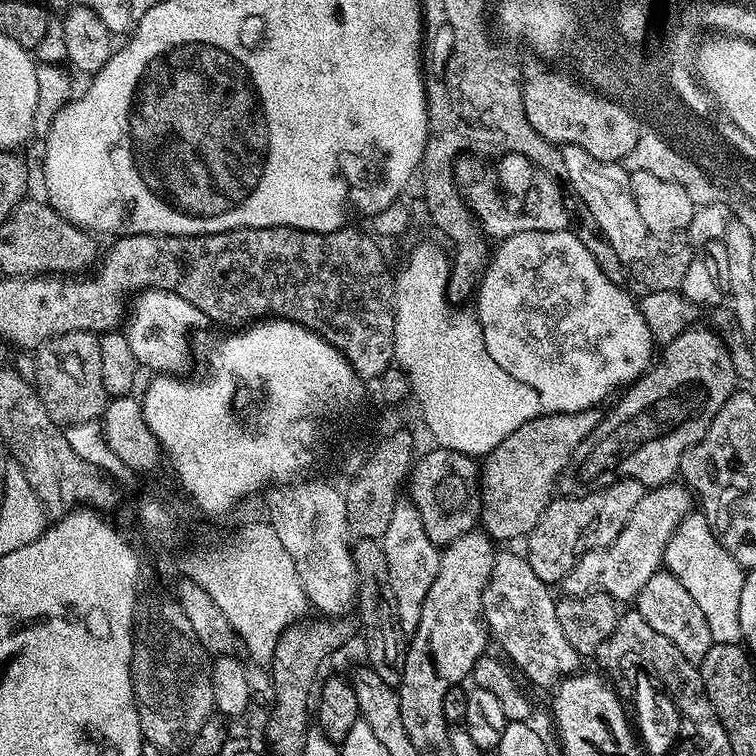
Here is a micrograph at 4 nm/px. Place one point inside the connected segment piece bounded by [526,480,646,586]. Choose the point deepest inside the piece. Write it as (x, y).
(573, 525)

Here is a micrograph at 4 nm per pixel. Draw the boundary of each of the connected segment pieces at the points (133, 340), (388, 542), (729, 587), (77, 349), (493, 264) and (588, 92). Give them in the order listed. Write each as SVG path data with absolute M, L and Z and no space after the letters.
M145 288L133 300L126 316L126 335L141 369L149 368L152 374L183 373L180 371L188 364L188 335L206 324L202 310L186 302L186 298L178 298L178 294L157 288Z
M401 498L390 514L390 526L382 537L386 562L390 570L392 599L396 605L396 622L401 629L415 630L422 618L422 606L430 586L440 569L441 549L426 534L422 526L422 514L412 505L411 500Z
M703 511L689 512L676 527L664 551L663 567L678 577L686 590L690 590L690 598L698 602L702 614L706 614L706 620L716 620L716 628L710 628L715 643L741 643L742 626L738 626L738 602L742 599L742 582L746 572L717 540L709 517Z
M71 332L55 336L40 345L35 356L36 390L55 424L71 426L103 417L110 397L102 382L102 350L97 333Z
M519 232L513 236L505 236L491 253L484 275L480 277L480 286L474 297L474 315L482 326L482 338L486 342L486 350L490 350L490 358L510 374L510 378L518 378L518 382L526 382L530 390L538 393L538 402L545 413L550 412L581 412L587 408L603 405L603 400L615 388L623 389L640 379L654 363L654 341L650 334L650 326L646 326L646 318L642 318L639 303L627 291L623 292L606 273L600 269L596 256L572 233L563 232Z
M541 63L537 73L527 78L524 92L527 117L535 125L538 134L557 146L578 146L599 160L623 161L634 150L641 121L623 105L555 70L555 67Z

